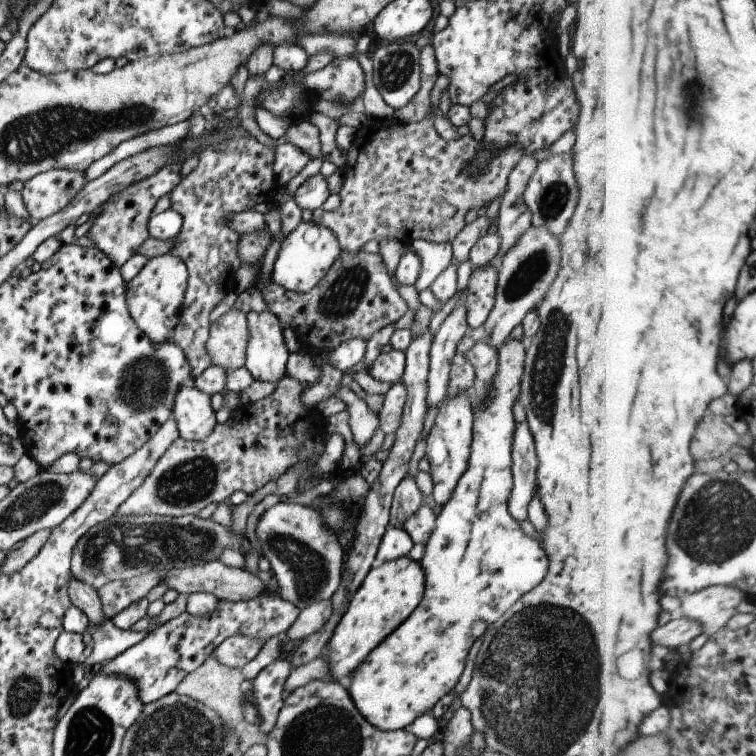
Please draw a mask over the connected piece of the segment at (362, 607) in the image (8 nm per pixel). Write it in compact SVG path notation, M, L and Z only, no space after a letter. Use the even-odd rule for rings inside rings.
M408 554L402 556L402 558L396 558L396 560L390 560L379 565L374 564L362 581L360 588L350 598L346 612L338 621L327 642L324 653L326 654L326 662L330 666L332 680L346 683L350 679L350 676L356 672L356 668L366 660L369 652L372 652L376 646L384 642L384 639L390 636L414 612L414 609L422 600L425 586L426 578L421 562L412 560Z

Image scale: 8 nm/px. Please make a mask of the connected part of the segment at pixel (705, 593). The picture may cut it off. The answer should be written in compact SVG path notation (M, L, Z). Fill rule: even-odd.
M714 585L695 592L692 595L687 594L681 597L676 604L683 611L684 617L702 622L705 632L711 637L720 629L727 626L728 622L738 614L738 605L741 601L748 598L748 594L742 588L738 588L738 586Z

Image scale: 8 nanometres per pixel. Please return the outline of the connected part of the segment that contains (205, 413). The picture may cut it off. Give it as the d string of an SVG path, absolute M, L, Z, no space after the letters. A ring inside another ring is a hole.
M191 384L180 386L172 406L180 437L187 441L204 440L214 430L217 421L216 412L210 407L211 396Z

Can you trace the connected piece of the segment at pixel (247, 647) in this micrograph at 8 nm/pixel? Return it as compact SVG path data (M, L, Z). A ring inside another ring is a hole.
M231 636L214 648L212 656L228 668L242 668L260 652L263 644L248 636Z

